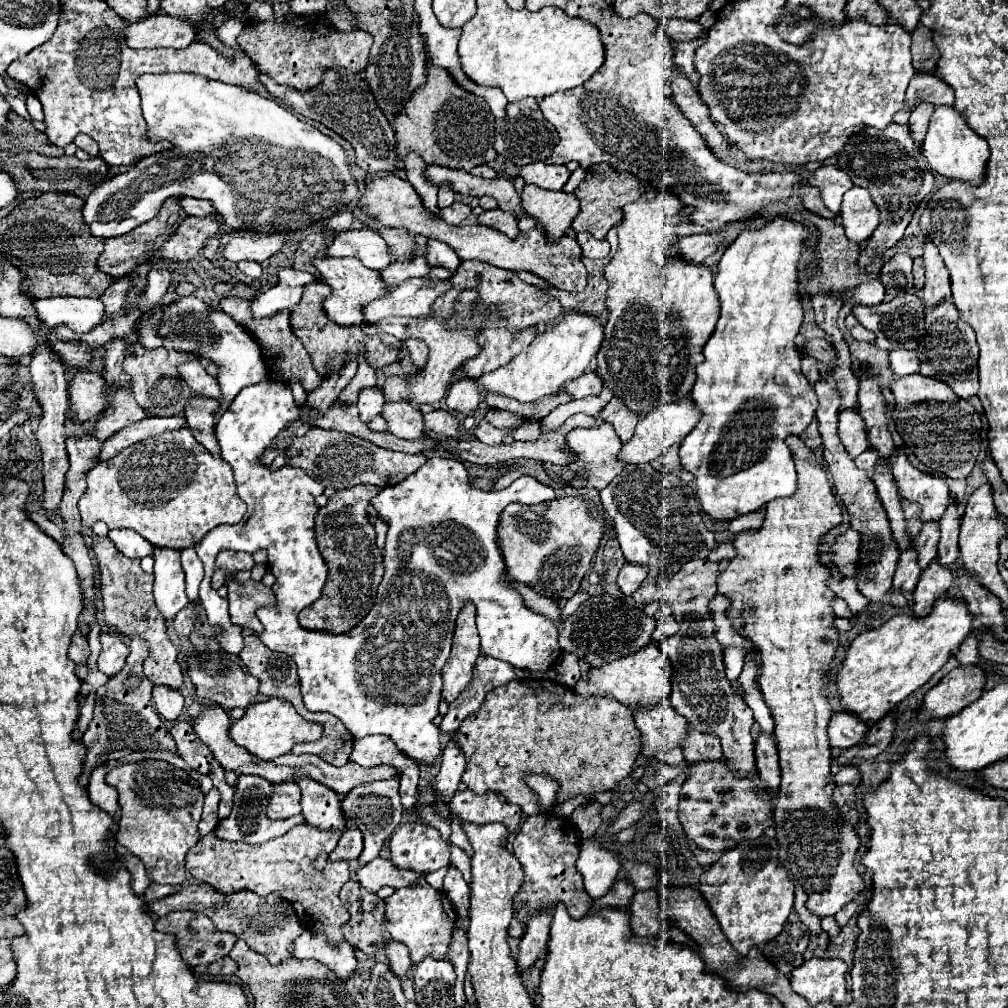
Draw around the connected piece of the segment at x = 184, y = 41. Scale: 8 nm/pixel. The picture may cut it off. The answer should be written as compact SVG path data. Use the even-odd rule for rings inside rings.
M158 13L156 17L146 17L142 21L130 23L124 29L124 37L126 45L132 49L140 47L182 49L194 41L196 29L188 19L178 19L178 17L168 17L166 13Z

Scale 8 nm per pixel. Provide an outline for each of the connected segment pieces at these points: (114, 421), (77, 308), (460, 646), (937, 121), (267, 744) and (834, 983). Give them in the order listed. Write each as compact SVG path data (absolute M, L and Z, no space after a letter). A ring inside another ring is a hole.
M122 387L116 393L116 399L112 403L112 407L108 407L102 415L102 419L96 423L96 431L94 435L100 437L100 441L106 441L108 437L112 437L116 431L120 431L126 425L132 425L136 421L142 421L150 417L150 413L146 409L142 409L132 393L132 387Z
M48 297L48 299L38 299L34 301L34 309L38 319L48 327L56 329L58 325L66 325L74 333L88 333L92 327L102 323L106 319L104 307L100 305L100 299L90 299L90 297Z
M468 603L458 615L452 653L440 671L444 683L442 701L446 703L452 703L468 687L476 657L480 657L480 637L474 619L476 619L476 609L472 603Z
M940 107L940 109L934 109L926 139L922 143L922 155L928 159L934 173L946 179L980 185L986 179L986 163L990 157L990 147L986 139L966 129L966 121L960 117L960 113L956 113L956 109Z
M268 699L256 705L250 705L246 709L246 715L230 725L230 739L238 745L248 749L254 757L260 757L262 761L272 761L280 755L286 755L292 751L294 743L300 741L316 741L322 737L322 725L304 721L288 701L280 699Z
M810 959L810 961L804 961L798 969L794 969L790 973L790 985L798 995L806 997L810 1005L828 1001L828 1003L840 1007L846 1003L846 997L848 997L846 971L848 971L848 967L842 959Z

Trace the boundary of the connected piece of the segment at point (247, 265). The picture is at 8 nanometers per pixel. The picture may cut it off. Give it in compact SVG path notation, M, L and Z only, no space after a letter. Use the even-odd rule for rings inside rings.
M242 261L242 263L238 263L238 269L250 279L260 279L262 277L262 267L254 261Z

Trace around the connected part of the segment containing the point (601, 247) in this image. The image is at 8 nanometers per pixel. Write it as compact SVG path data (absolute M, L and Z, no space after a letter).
M576 233L574 239L578 241L578 245L582 247L582 255L584 257L592 257L592 259L604 259L610 253L610 245L608 241L596 241L592 235L588 233Z

